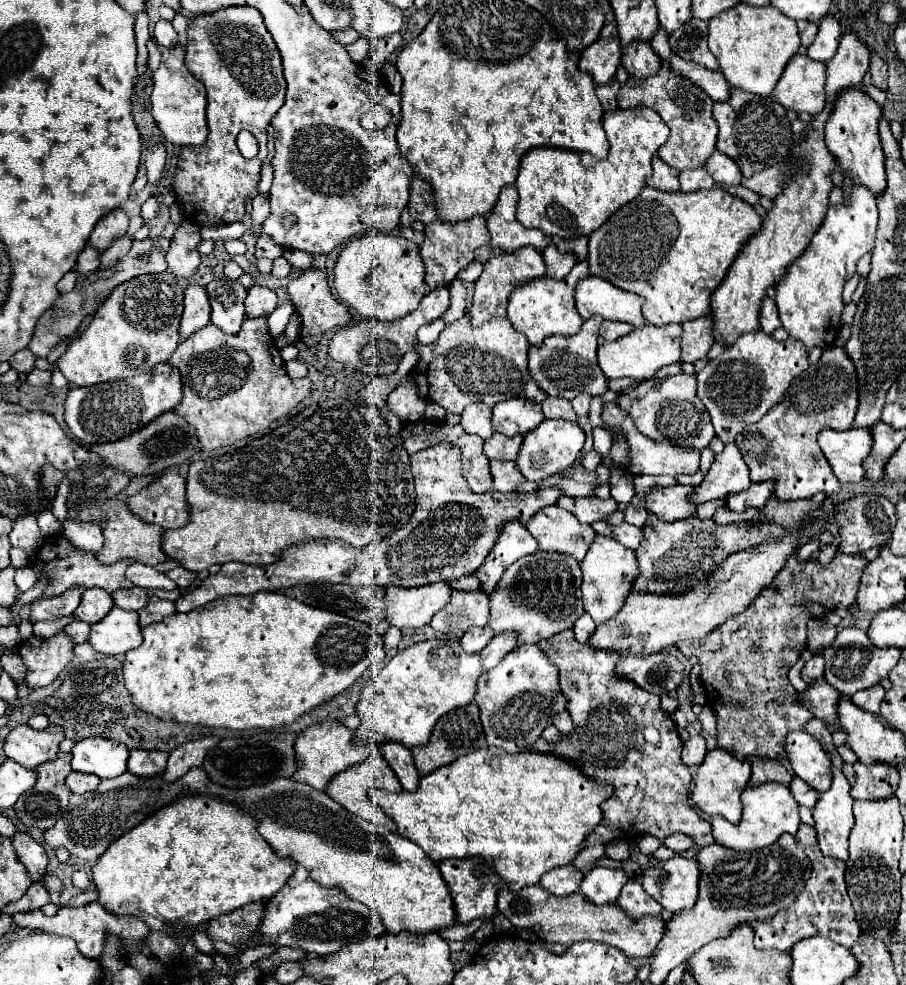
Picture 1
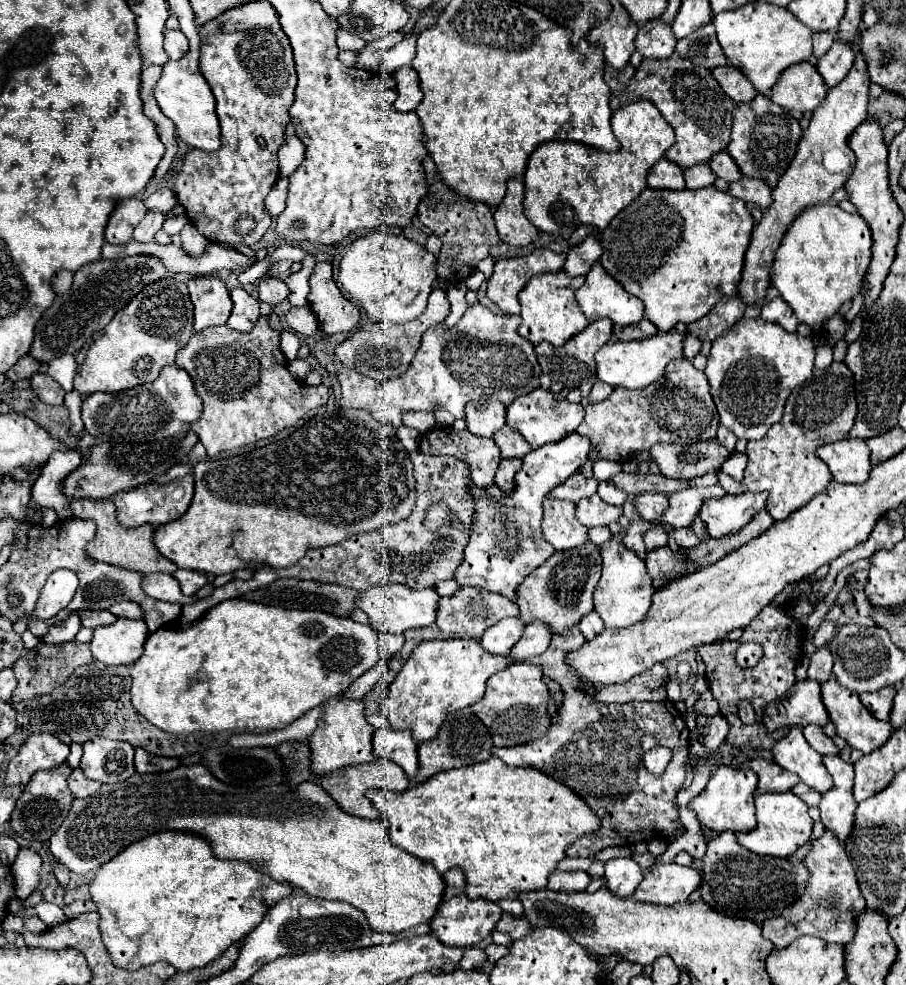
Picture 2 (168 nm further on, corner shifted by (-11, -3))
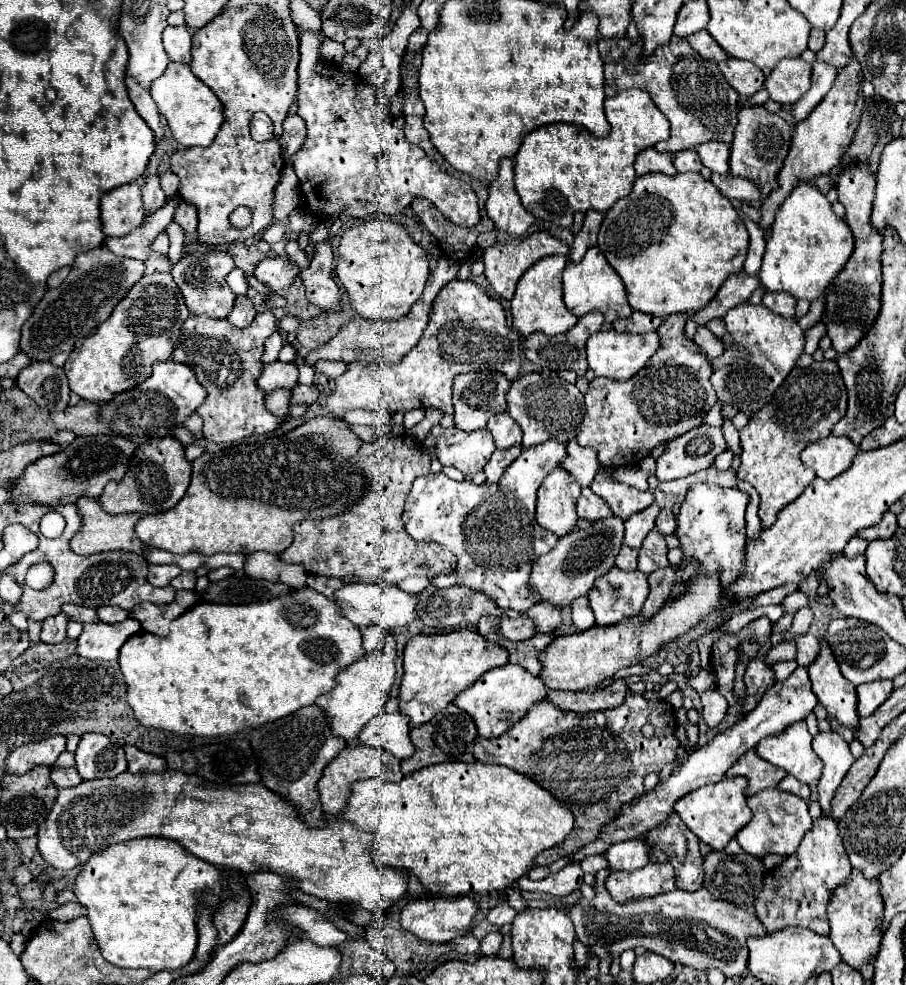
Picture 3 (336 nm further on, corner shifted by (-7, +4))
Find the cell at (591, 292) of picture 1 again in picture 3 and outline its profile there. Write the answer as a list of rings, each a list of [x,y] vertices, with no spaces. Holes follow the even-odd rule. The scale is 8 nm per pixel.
[[[596,246],[584,254],[582,262],[572,264],[569,261],[562,278],[564,304],[572,314],[584,316],[592,310],[600,310],[606,322],[614,322],[618,318],[626,318],[632,314],[630,304],[626,304],[626,290],[622,288],[622,280],[618,280],[618,274],[610,268],[610,264],[606,264],[606,258]]]

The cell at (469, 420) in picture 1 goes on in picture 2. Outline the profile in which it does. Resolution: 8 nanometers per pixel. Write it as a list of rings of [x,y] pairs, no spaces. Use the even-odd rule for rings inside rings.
[[[470,401],[466,405],[466,429],[478,437],[492,437],[506,423],[506,405],[500,401]]]

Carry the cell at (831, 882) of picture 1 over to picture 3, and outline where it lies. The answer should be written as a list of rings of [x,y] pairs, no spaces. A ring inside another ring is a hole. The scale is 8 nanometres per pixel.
[[[818,818],[812,822],[812,828],[802,838],[798,850],[786,858],[786,862],[772,872],[768,870],[764,880],[764,890],[756,898],[756,916],[770,932],[782,930],[786,926],[804,926],[812,932],[828,936],[828,914],[830,896],[838,886],[850,882],[852,866],[848,862],[842,838],[838,834],[836,822],[832,818]]]

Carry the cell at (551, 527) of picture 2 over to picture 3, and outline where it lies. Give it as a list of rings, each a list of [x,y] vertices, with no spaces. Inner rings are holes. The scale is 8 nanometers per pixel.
[[[560,466],[552,470],[538,488],[536,520],[552,534],[566,536],[576,528],[576,500],[580,496],[578,482]]]

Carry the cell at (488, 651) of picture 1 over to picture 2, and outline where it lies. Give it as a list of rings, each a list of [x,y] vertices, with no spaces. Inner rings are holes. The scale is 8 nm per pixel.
[[[542,621],[528,623],[524,637],[512,647],[510,659],[526,659],[530,655],[540,655],[542,651],[546,651],[550,639],[552,639],[552,633],[546,623]]]

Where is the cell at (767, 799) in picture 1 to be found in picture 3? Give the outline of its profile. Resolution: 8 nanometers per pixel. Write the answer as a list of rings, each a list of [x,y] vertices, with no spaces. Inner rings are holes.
[[[768,788],[758,792],[756,796],[748,798],[748,806],[752,810],[752,820],[736,834],[738,844],[752,856],[764,858],[766,854],[784,854],[790,856],[802,836],[810,830],[812,818],[808,814],[808,804],[800,796],[794,796],[790,792],[782,792],[778,788]]]

